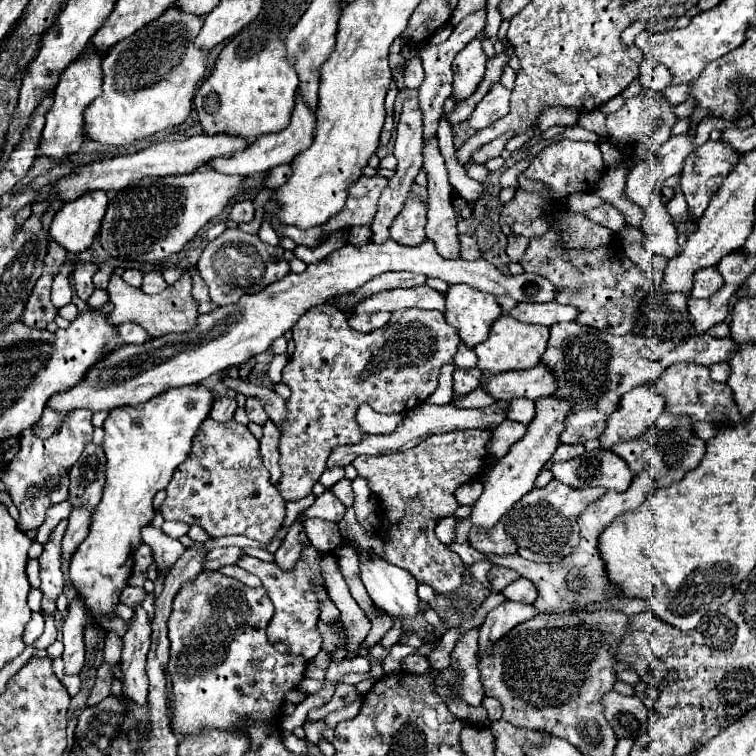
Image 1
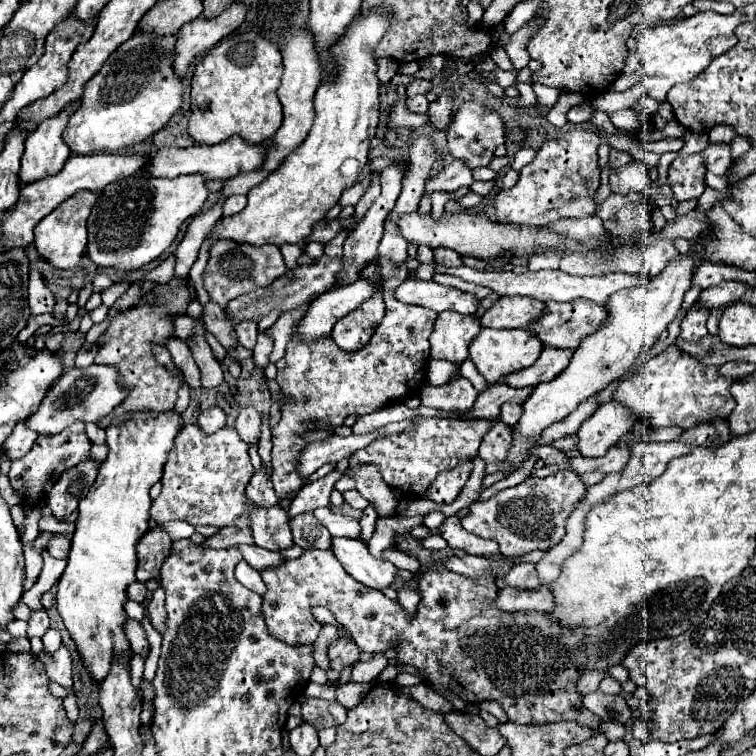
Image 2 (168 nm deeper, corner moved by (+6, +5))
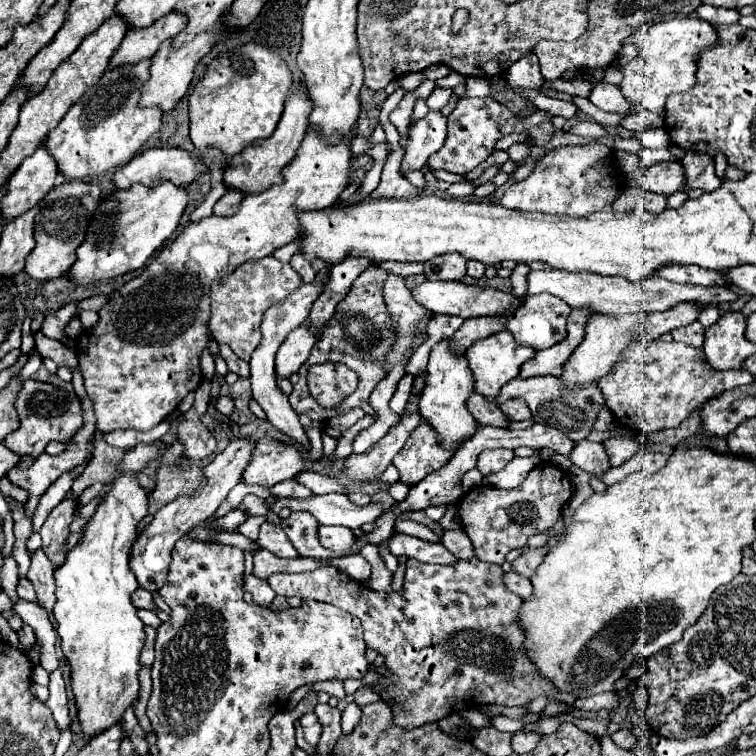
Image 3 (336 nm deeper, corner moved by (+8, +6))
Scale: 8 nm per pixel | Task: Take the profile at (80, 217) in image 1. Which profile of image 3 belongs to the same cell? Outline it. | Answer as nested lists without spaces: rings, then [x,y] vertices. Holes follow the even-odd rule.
[[[68,181],[62,185],[56,185],[42,201],[40,211],[34,217],[34,239],[36,247],[26,259],[24,271],[36,279],[56,279],[62,277],[72,263],[76,261],[76,247],[84,241],[88,223],[100,203],[100,187],[96,183],[84,183],[84,181]]]

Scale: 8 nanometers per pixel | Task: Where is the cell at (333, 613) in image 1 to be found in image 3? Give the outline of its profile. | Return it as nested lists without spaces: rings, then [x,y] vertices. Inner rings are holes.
[[[350,703],[350,705],[342,711],[342,733],[348,735],[348,733],[356,727],[358,719],[360,719],[360,707],[358,707],[356,703]]]

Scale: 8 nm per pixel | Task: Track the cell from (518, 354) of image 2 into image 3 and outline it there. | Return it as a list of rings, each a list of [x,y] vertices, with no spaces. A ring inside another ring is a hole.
[[[500,331],[496,335],[490,335],[488,339],[480,339],[476,341],[468,351],[466,351],[466,359],[468,359],[468,367],[474,373],[474,381],[476,381],[476,391],[486,397],[486,399],[494,399],[496,393],[500,393],[502,385],[516,379],[520,373],[520,365],[524,361],[528,361],[534,355],[532,347],[522,347],[516,343],[516,339],[510,335],[510,331]]]

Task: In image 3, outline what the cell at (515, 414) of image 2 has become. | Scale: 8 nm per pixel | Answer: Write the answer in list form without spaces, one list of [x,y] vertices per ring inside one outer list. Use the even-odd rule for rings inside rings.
[[[508,399],[500,405],[500,409],[510,421],[524,421],[524,419],[532,417],[528,411],[528,405],[522,399]]]

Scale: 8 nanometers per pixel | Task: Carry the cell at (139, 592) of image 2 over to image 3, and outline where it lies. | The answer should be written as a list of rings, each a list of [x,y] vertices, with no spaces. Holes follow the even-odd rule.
[[[136,589],[132,593],[132,603],[138,607],[138,609],[148,609],[148,611],[156,611],[156,603],[152,599],[152,593],[144,591],[144,589]]]

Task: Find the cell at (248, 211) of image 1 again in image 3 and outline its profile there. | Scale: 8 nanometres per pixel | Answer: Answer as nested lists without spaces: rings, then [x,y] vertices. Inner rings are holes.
[[[226,191],[226,193],[218,199],[218,203],[214,205],[214,215],[232,217],[232,215],[238,211],[242,199],[244,199],[244,195],[242,195],[240,191]]]

